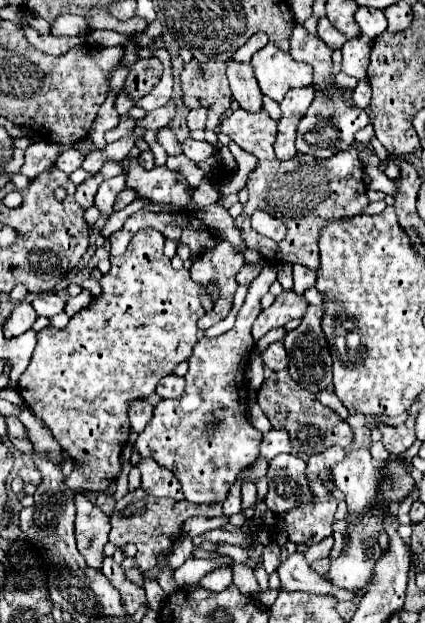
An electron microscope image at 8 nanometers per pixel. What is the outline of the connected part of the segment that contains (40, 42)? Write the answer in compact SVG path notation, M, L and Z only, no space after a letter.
M28 24L22 26L22 32L24 32L26 40L28 40L34 48L38 48L38 50L42 50L42 52L46 52L46 54L52 54L52 56L60 56L62 52L70 50L70 46L76 46L76 44L80 42L80 38L70 38L70 36L38 34L38 32L36 32L32 26L28 26Z

